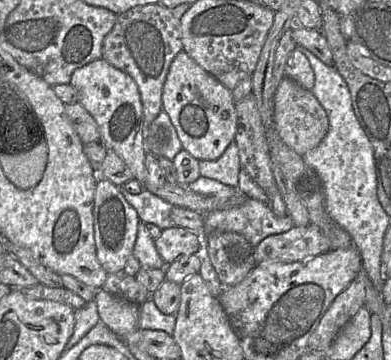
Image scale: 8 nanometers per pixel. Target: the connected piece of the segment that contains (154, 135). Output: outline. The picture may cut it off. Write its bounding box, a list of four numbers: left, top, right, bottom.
[143,110,183,160]

